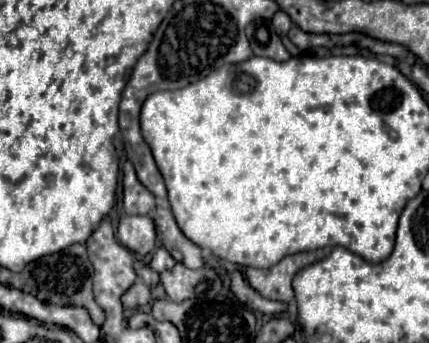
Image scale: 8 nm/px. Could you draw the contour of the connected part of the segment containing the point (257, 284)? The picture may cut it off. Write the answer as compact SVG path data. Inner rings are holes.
M316 251L288 255L278 265L270 267L270 269L252 269L252 267L246 269L246 279L266 299L276 299L276 301L290 303L294 299L292 277L302 267L314 263L316 259L318 259Z

